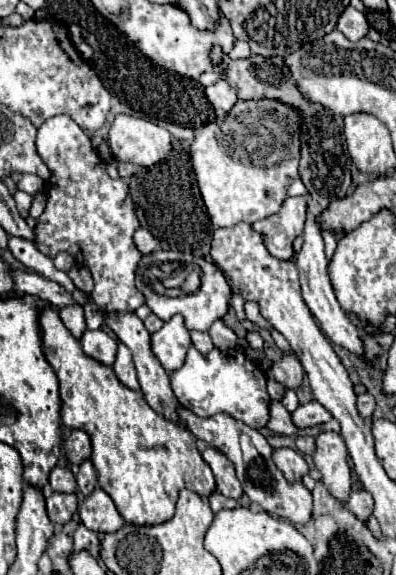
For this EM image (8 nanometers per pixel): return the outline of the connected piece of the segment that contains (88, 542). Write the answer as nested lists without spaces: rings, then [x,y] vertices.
[[[80,524],[74,532],[74,552],[80,552],[80,550],[88,550],[94,558],[98,558],[98,552],[100,552],[98,534],[88,530],[84,524]]]

